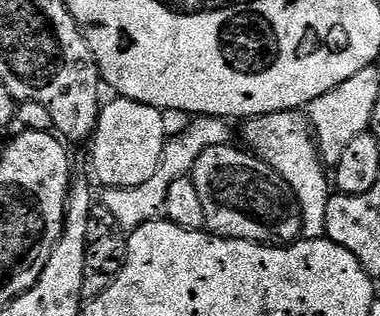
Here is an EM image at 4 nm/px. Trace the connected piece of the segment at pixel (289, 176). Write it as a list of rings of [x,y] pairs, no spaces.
[[[282,110],[276,114],[262,114],[246,119],[242,126],[243,138],[247,141],[244,142],[246,149],[265,164],[269,164],[269,168],[276,170],[294,192],[297,204],[301,208],[302,237],[324,237],[327,232],[325,208],[329,208],[333,186],[329,181],[325,163],[319,157],[319,148],[310,121],[302,113]]]

